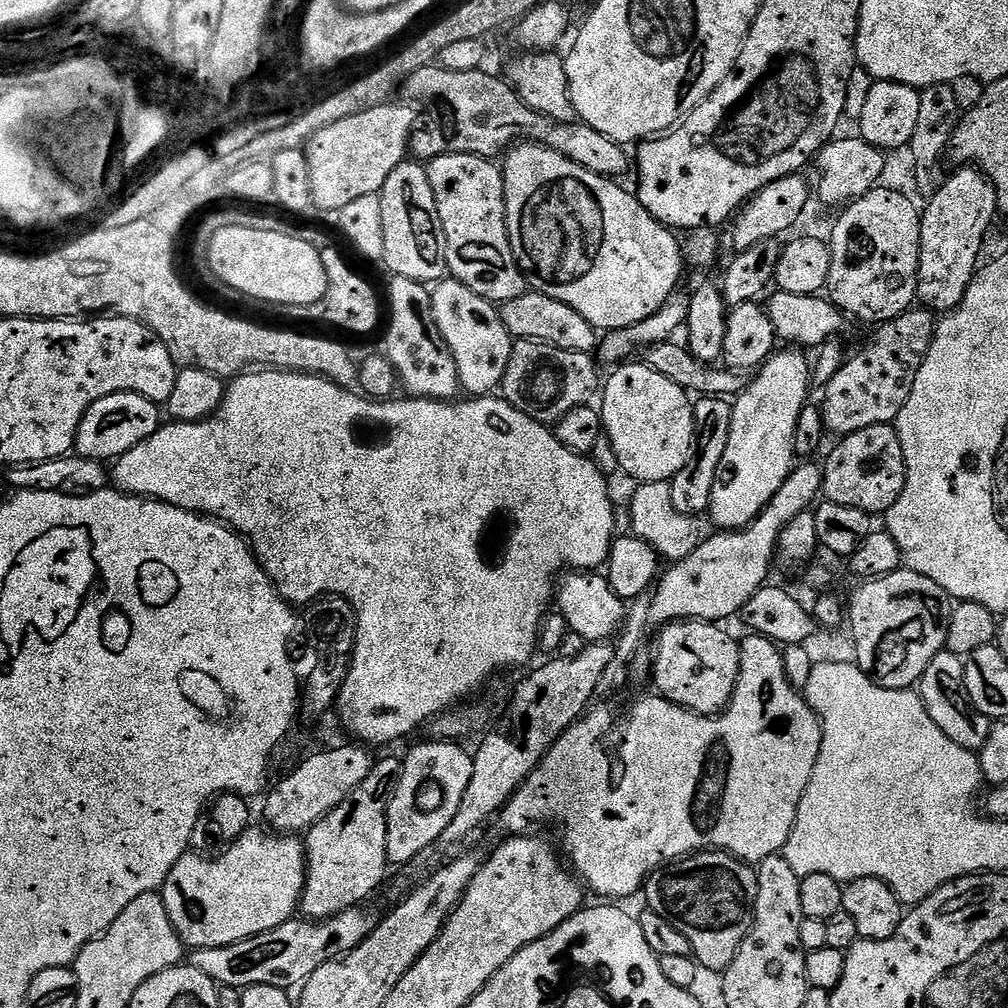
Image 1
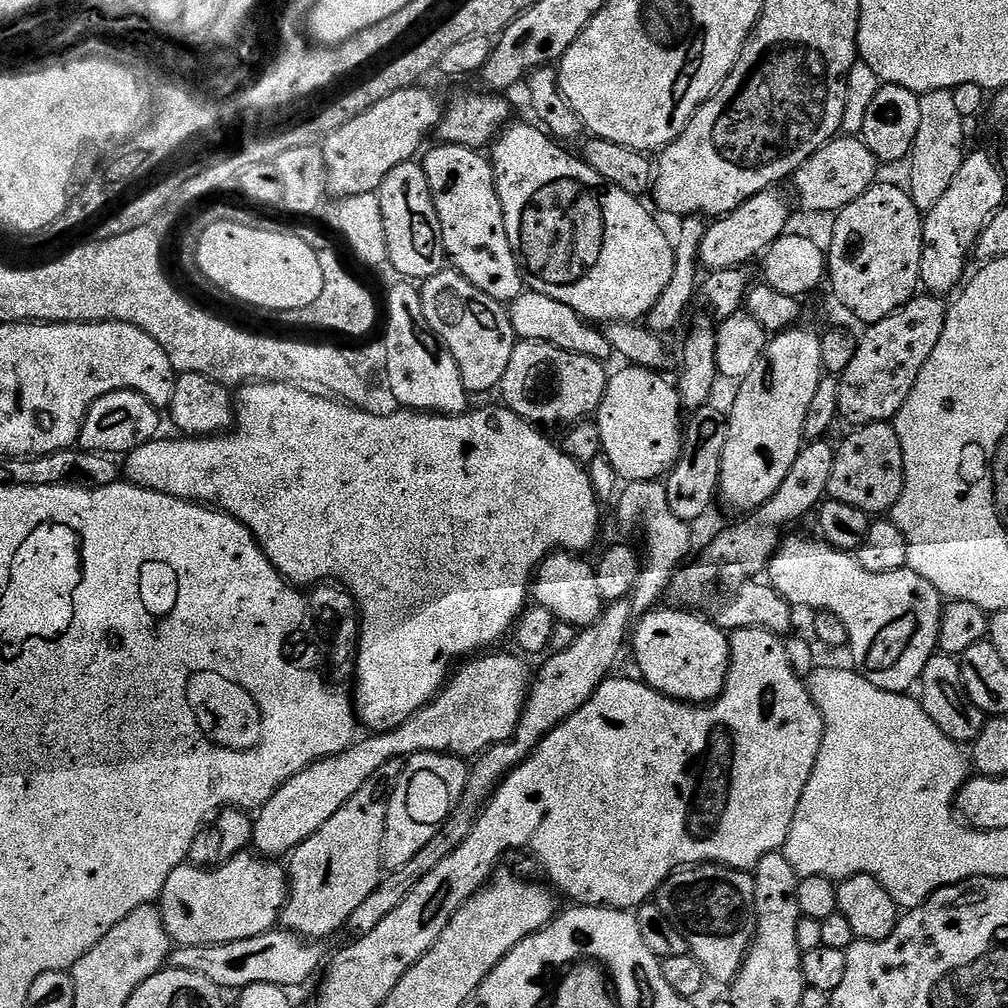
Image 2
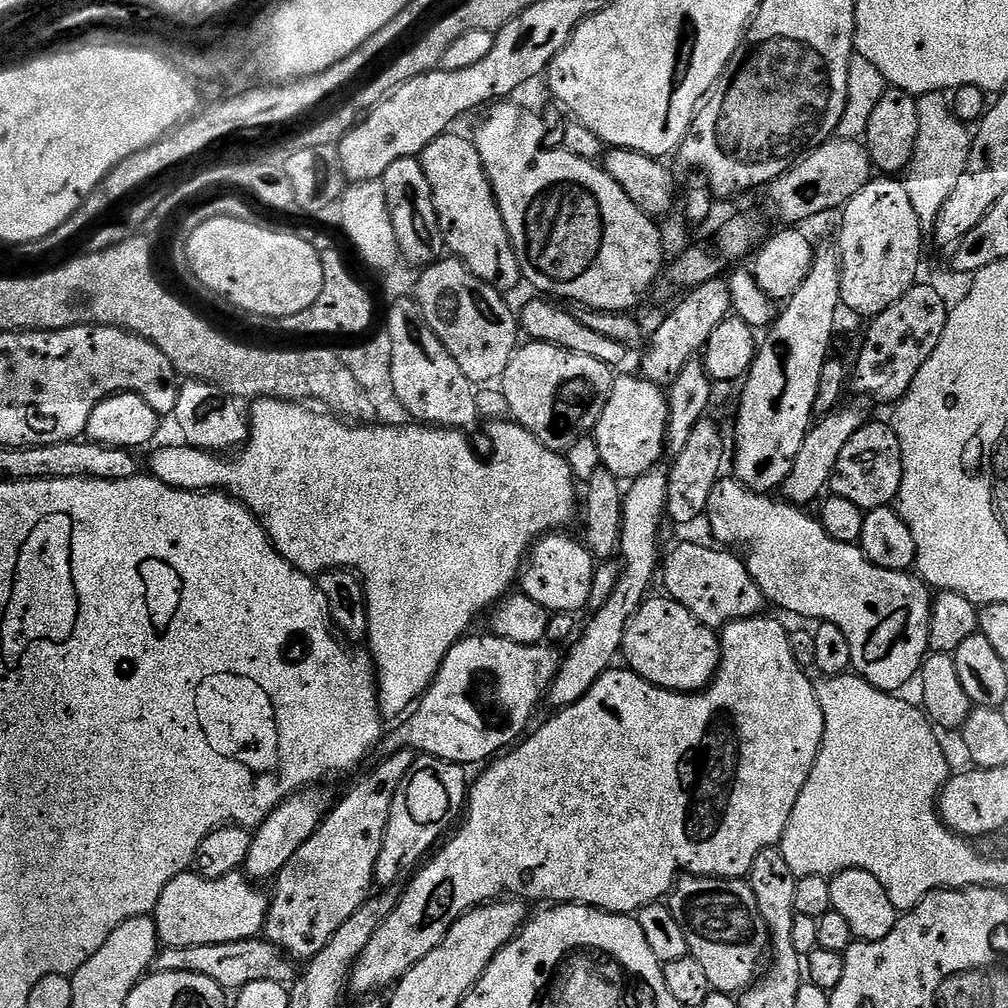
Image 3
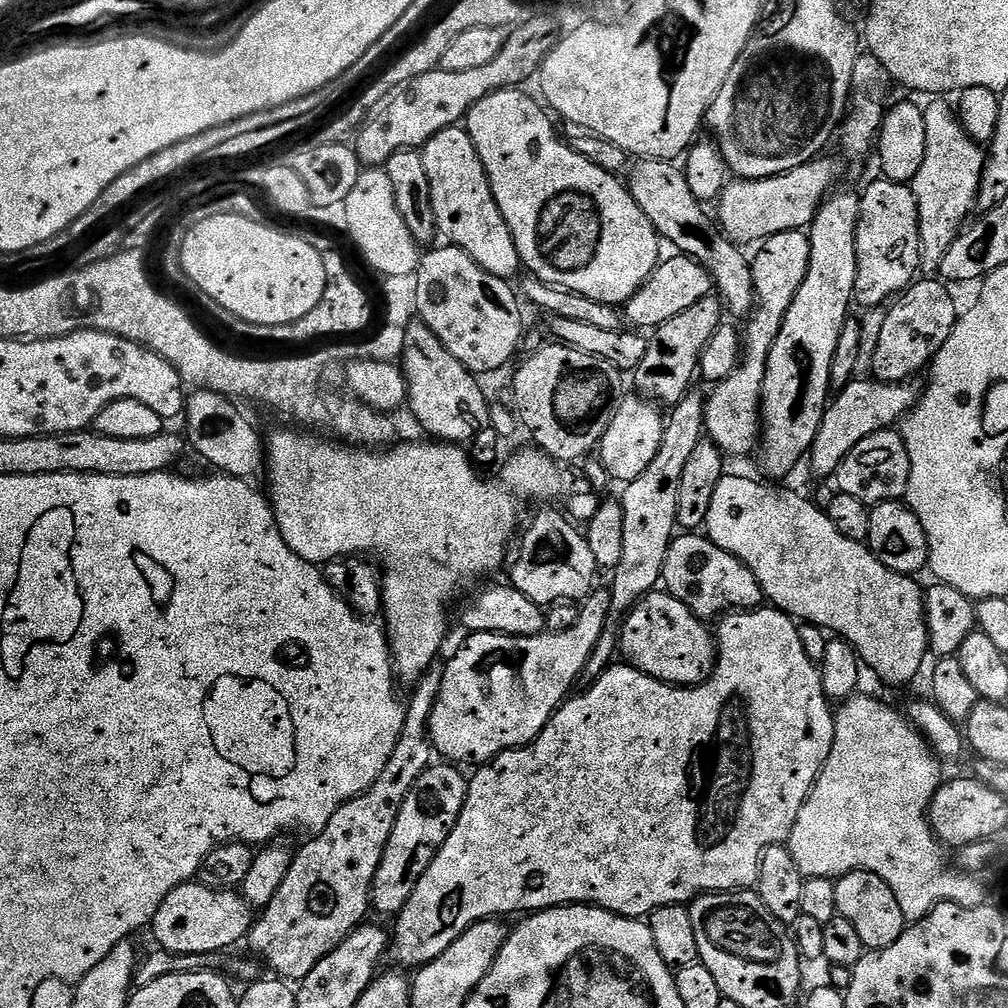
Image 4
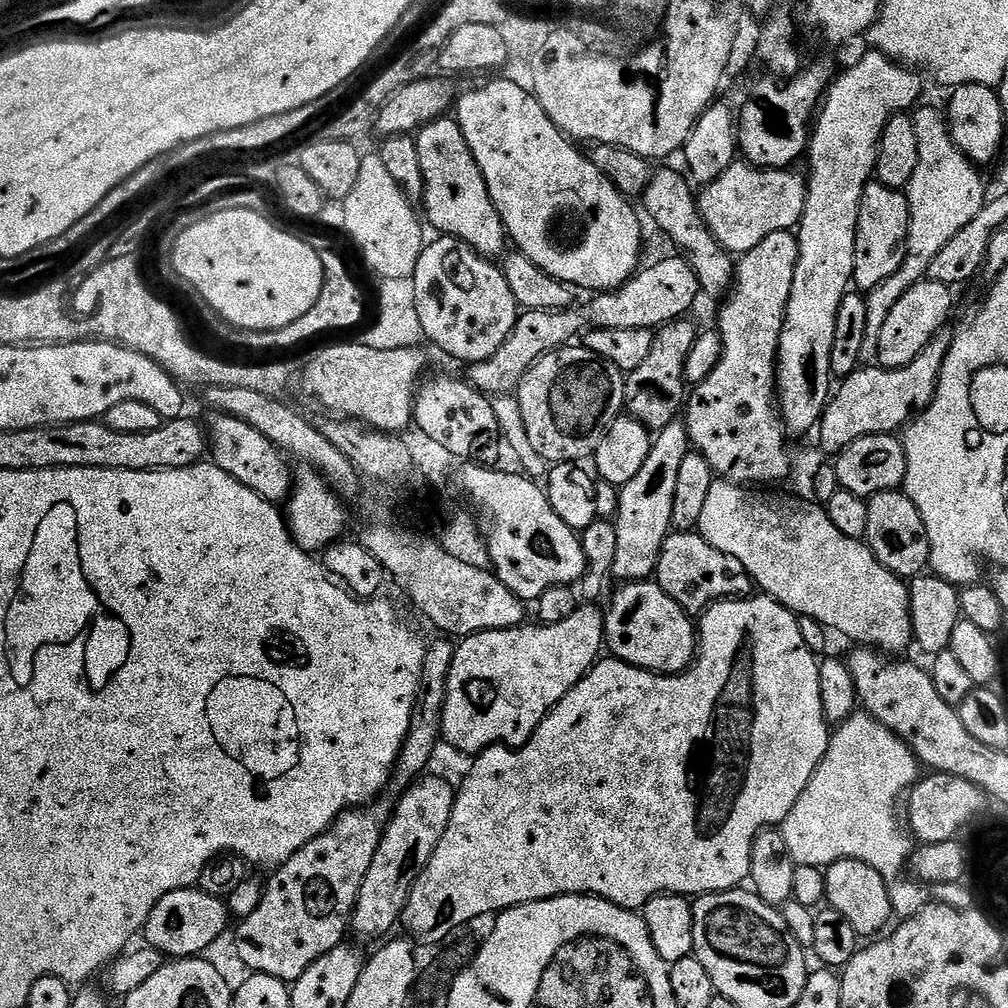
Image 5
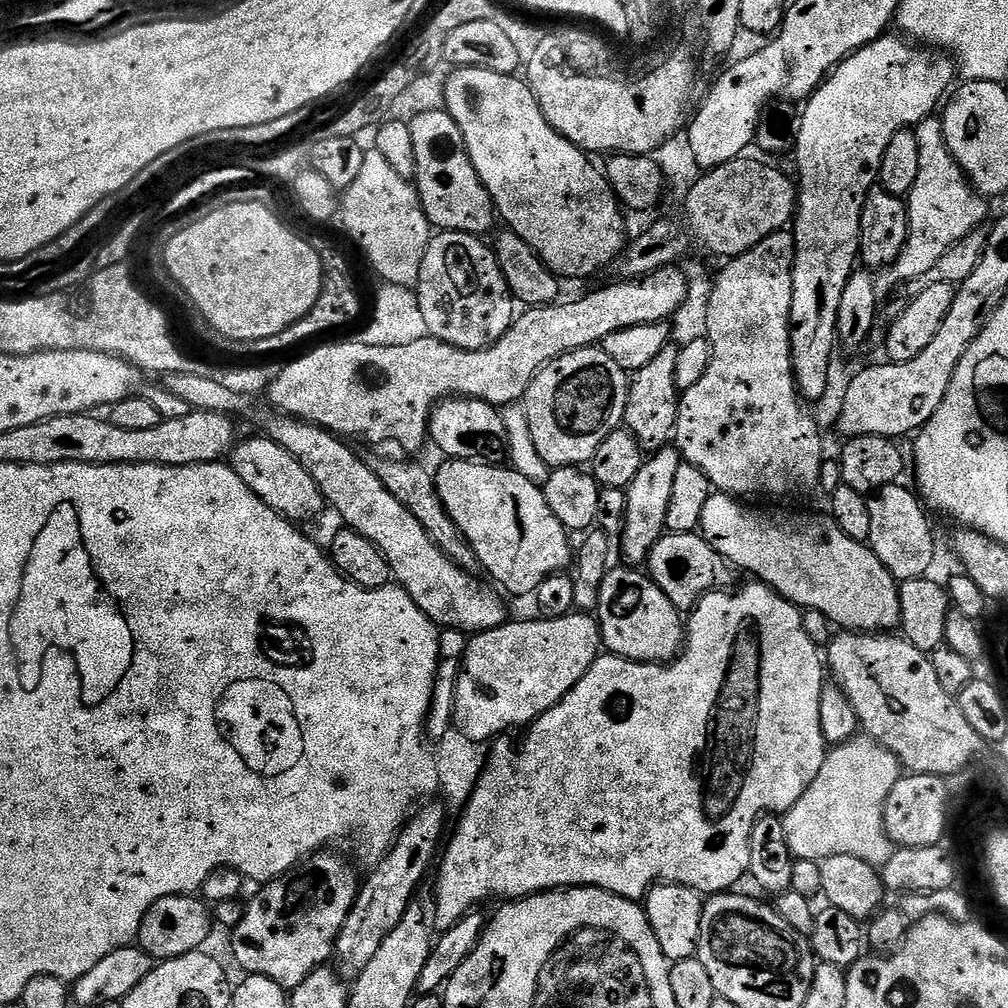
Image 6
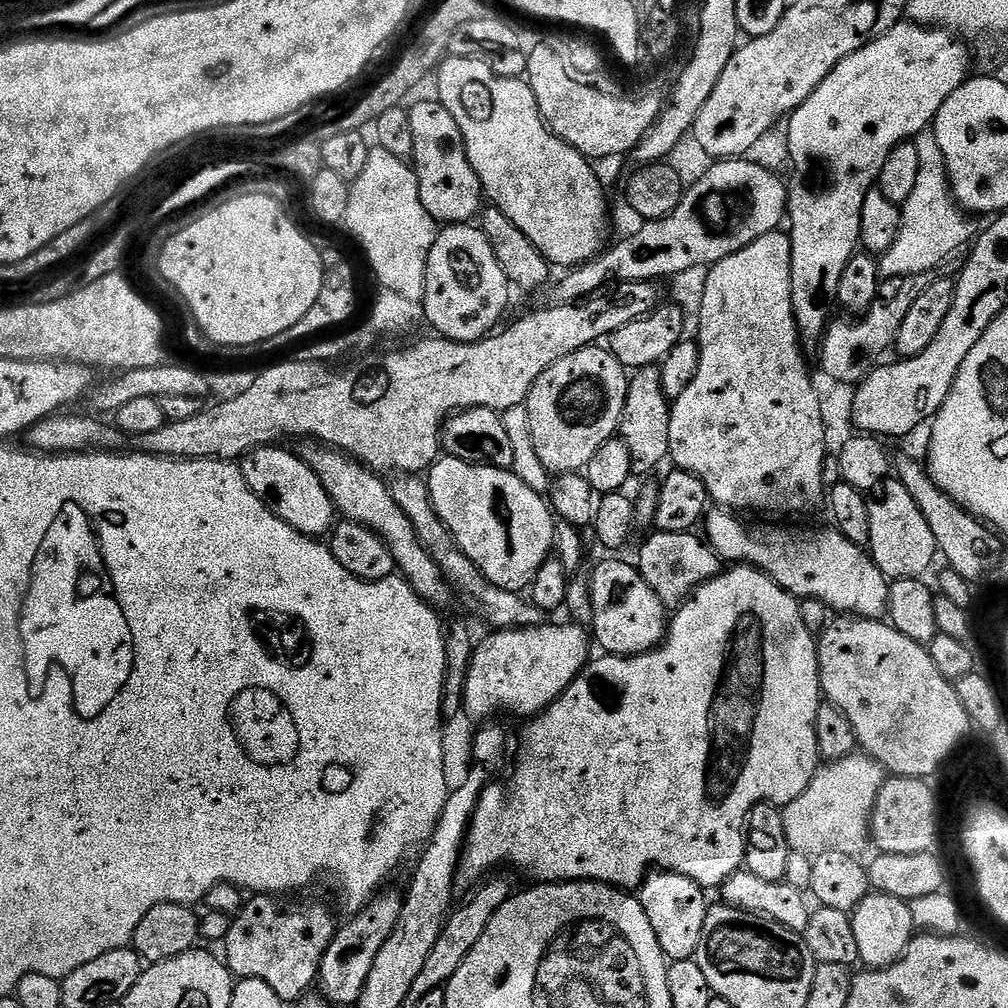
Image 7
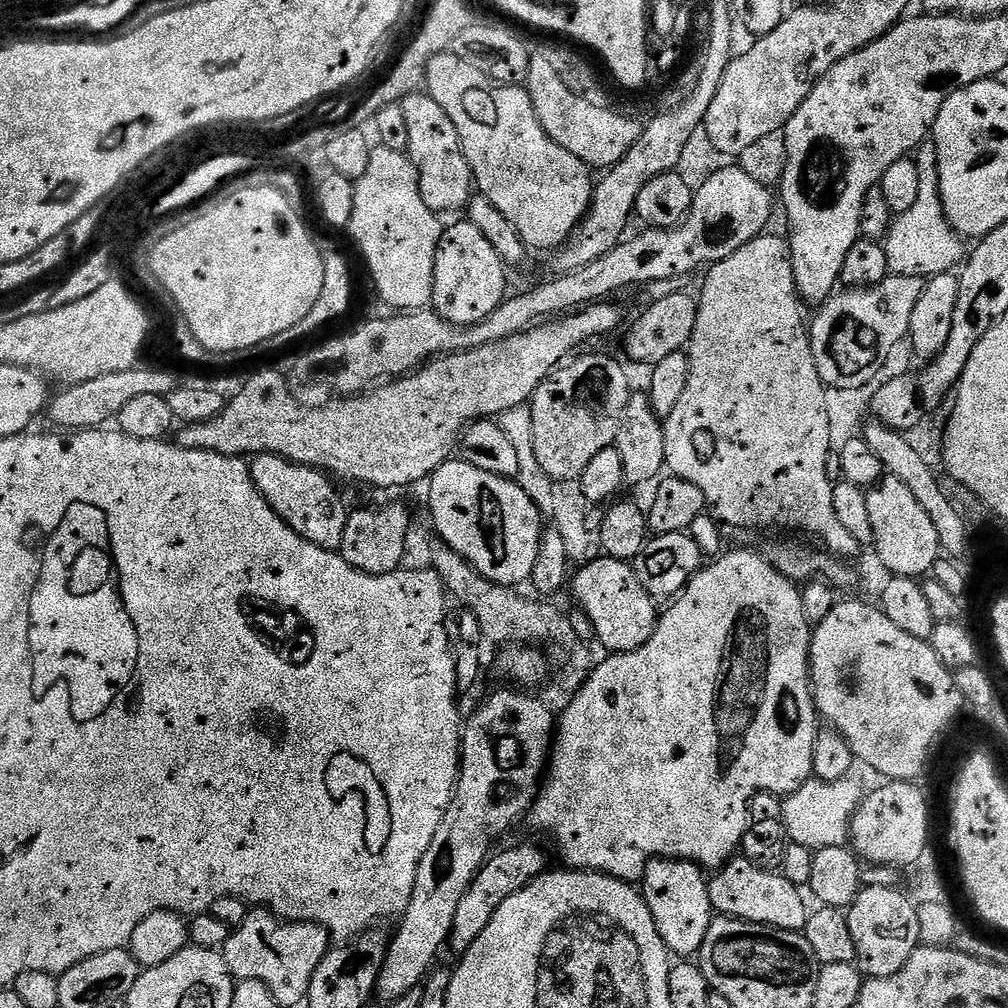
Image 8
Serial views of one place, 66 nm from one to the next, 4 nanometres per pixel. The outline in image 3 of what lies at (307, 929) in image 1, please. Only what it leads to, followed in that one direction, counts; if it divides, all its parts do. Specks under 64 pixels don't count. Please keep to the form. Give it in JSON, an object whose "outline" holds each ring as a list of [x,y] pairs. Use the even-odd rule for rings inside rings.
{"outline":[[[267,938],[239,940],[229,944],[207,944],[206,946],[178,946],[177,948],[161,947],[156,954],[154,965],[157,972],[189,972],[202,974],[214,982],[218,982],[225,990],[239,990],[250,982],[278,982],[288,986],[297,979],[297,969],[293,961],[286,958],[285,953]]]}

